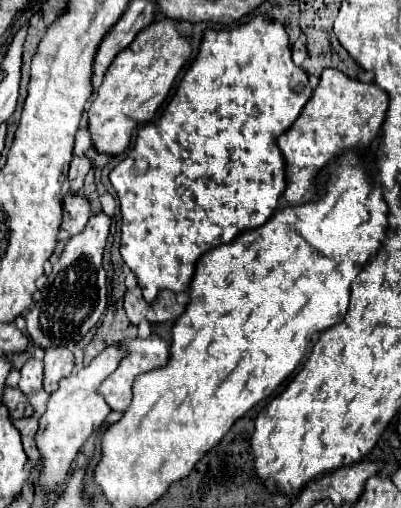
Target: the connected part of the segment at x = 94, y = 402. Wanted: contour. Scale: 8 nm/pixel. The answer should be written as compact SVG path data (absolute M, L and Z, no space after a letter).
M112 344L104 352L100 352L88 368L82 368L80 372L64 378L58 386L58 390L50 396L46 404L46 412L40 416L40 428L36 434L36 444L42 454L42 474L40 474L40 488L46 492L54 492L66 478L72 460L76 458L80 446L90 438L92 432L96 432L106 416L112 412L110 406L106 406L104 396L100 396L98 388L116 368L118 362L128 354L128 350L122 344Z

